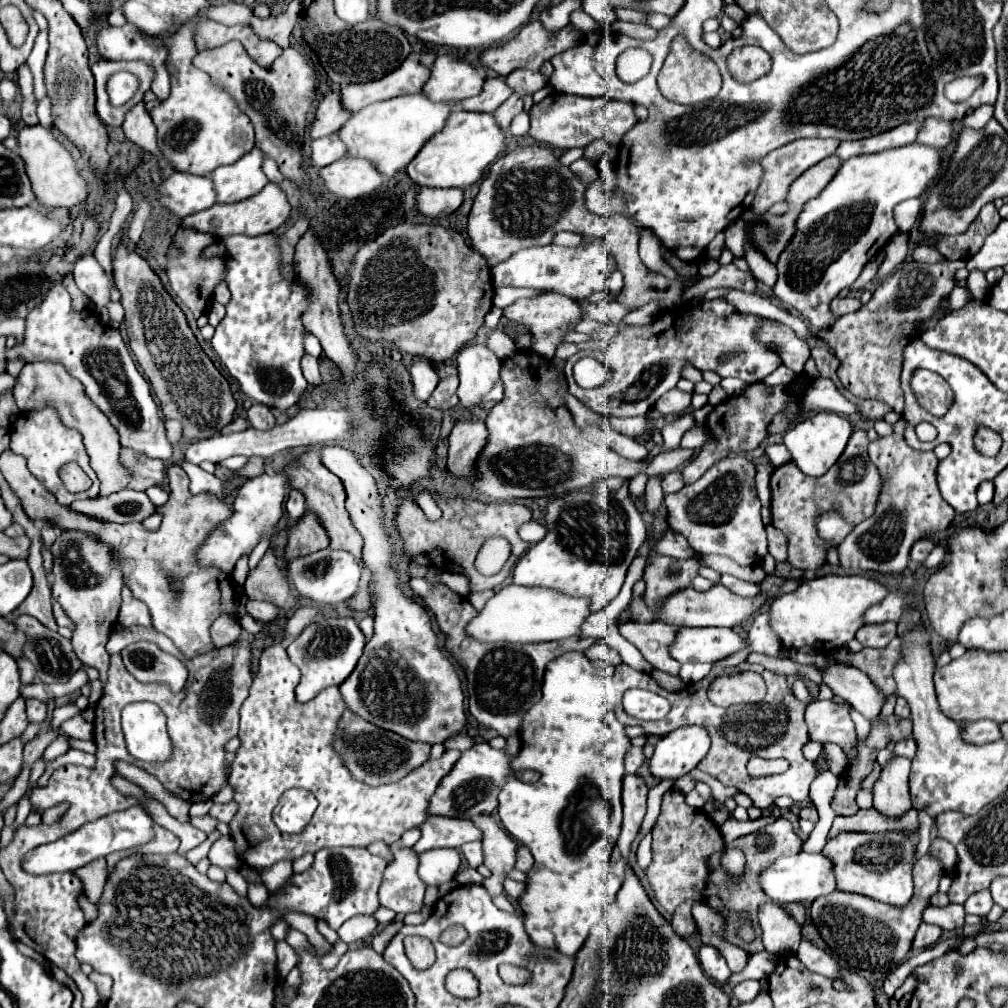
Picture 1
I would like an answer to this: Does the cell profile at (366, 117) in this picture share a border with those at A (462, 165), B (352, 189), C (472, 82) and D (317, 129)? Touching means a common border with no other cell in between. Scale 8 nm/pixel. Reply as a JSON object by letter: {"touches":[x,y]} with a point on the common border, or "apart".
{"A":{"touches":[430,137]},"B":{"touches":[370,162]},"C":{"touches":[437,101]},"D":{"touches":[344,123]}}

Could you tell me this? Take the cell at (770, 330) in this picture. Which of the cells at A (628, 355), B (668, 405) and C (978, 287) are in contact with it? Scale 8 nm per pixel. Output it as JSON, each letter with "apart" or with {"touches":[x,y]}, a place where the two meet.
{"A":{"touches":[766,343]},"B":"apart","C":"apart"}

